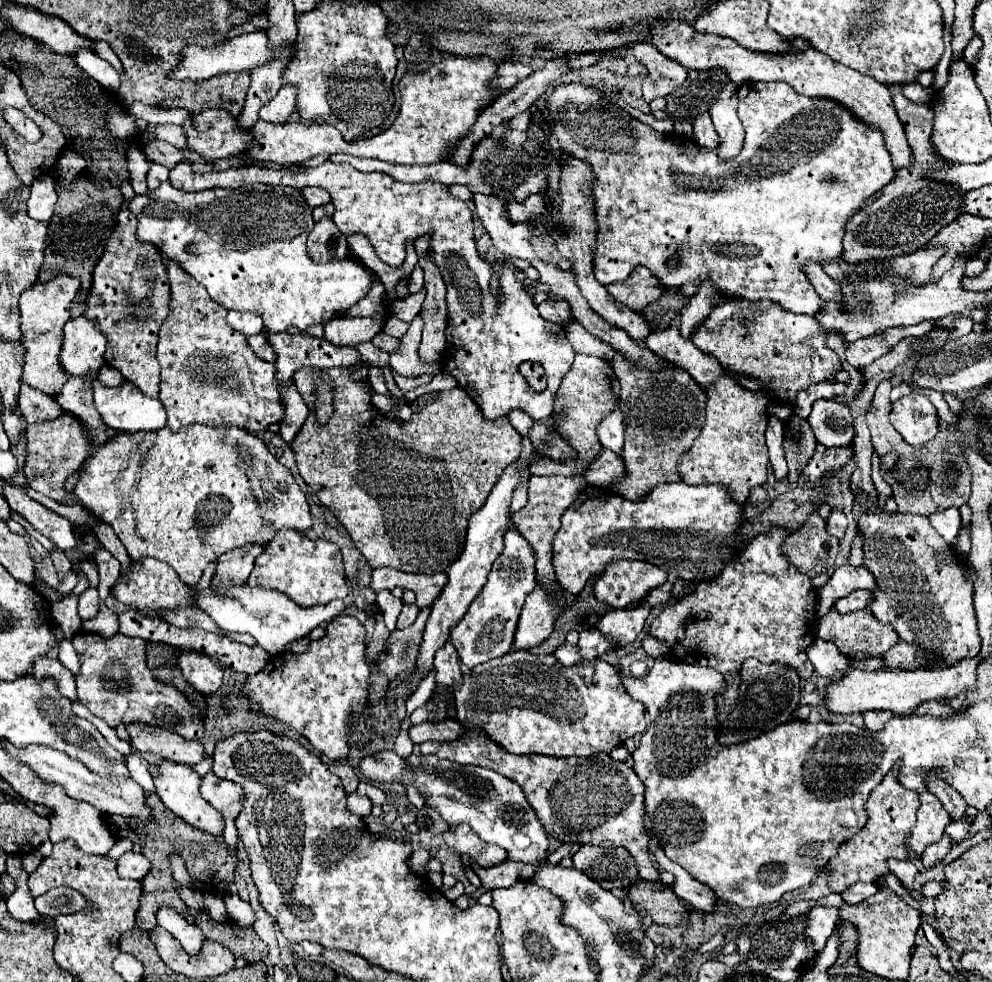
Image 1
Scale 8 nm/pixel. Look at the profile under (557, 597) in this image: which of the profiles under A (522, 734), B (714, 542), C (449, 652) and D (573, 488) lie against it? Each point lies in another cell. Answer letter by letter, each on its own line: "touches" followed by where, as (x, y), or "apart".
A: touches (520, 649)
B: touches (563, 586)
C: apart
D: touches (546, 584)

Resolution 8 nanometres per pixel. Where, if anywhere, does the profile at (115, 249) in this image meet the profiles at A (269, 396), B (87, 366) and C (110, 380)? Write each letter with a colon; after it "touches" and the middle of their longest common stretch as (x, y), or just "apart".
A: touches (160, 326)
B: touches (101, 332)
C: touches (117, 370)

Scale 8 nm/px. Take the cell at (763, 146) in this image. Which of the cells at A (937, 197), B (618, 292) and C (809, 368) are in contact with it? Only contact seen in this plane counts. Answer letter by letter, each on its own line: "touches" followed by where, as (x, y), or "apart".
A: touches (860, 210)
B: touches (632, 272)
C: touches (773, 302)

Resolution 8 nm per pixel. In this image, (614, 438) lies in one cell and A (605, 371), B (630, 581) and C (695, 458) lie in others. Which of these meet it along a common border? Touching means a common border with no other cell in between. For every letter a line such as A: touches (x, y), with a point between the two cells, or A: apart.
A: touches (599, 425)
B: apart
C: apart

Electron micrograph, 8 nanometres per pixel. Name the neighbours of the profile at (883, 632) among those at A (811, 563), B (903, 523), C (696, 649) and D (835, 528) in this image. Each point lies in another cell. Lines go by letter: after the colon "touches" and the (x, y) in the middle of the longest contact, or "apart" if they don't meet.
A: apart
B: touches (885, 622)
C: touches (816, 626)
D: apart

